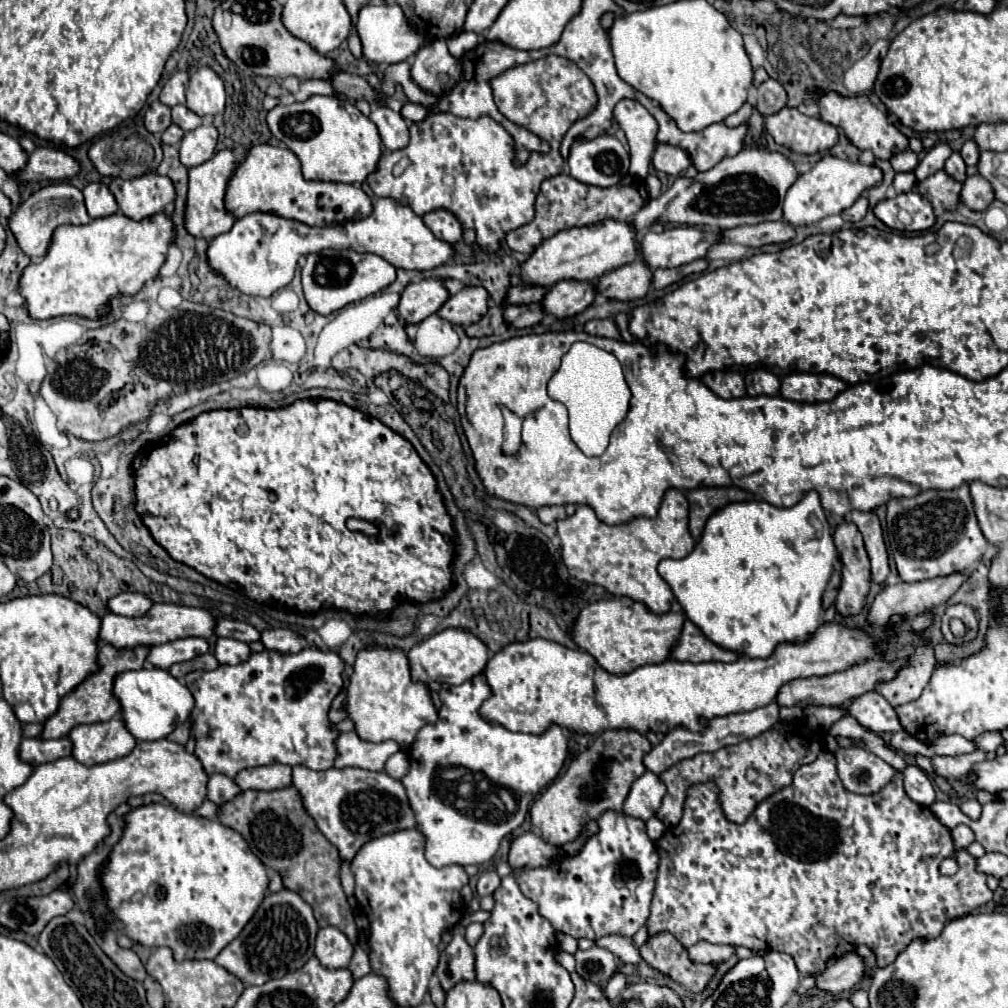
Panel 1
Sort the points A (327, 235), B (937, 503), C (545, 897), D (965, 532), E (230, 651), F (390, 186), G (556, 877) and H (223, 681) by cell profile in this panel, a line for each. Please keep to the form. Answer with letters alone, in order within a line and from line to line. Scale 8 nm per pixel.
A
B D
C G
E
F
H

